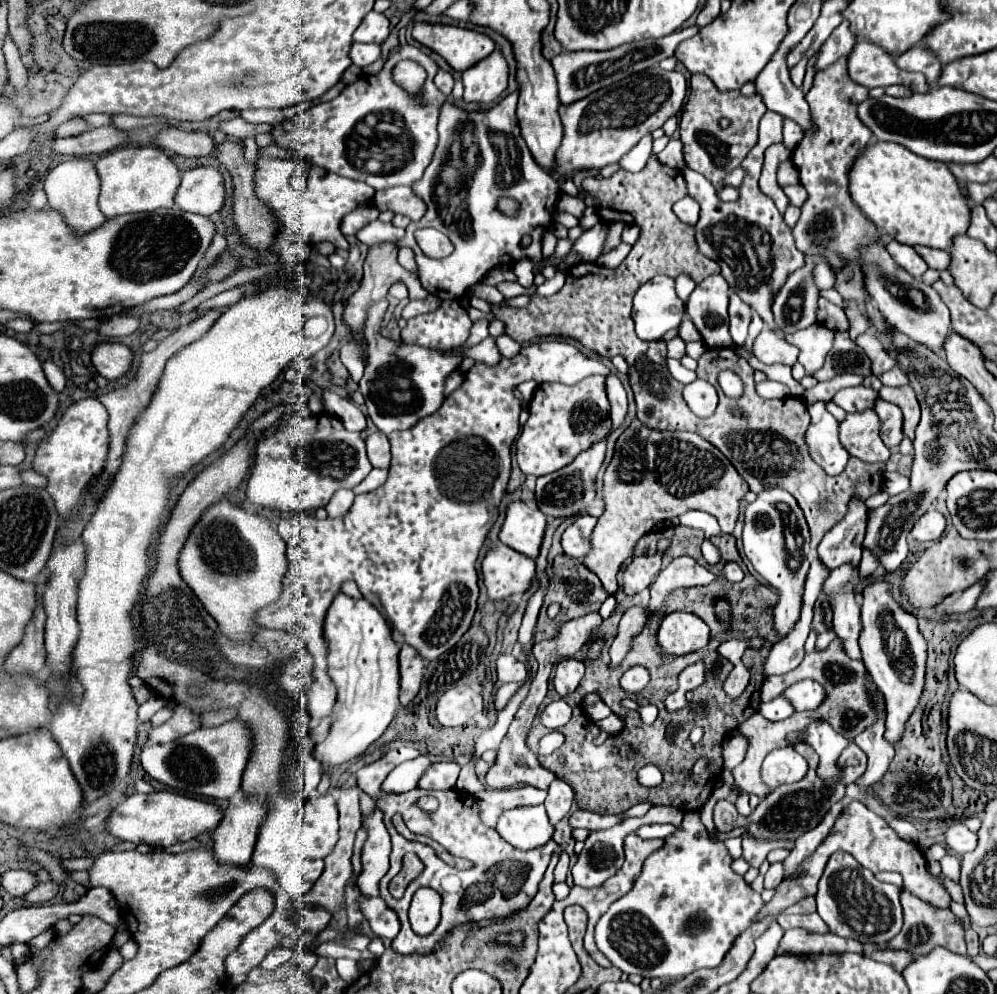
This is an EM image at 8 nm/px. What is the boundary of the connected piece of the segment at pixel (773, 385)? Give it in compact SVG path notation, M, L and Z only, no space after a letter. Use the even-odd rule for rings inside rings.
M757 382L757 394L761 398L785 398L787 396L787 386L781 382Z

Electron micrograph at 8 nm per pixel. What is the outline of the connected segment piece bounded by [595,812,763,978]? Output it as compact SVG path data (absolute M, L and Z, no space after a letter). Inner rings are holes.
M687 812L687 814L685 814L685 820L683 820L683 824L681 824L681 828L679 828L679 834L671 834L671 838L667 838L665 844L663 844L659 850L655 850L651 856L647 856L647 860L643 862L643 870L641 870L639 878L635 880L633 888L631 888L623 898L615 900L615 902L609 906L609 910L601 916L601 920L597 922L597 926L595 926L595 942L597 942L597 948L611 960L613 966L617 966L619 970L623 970L625 974L639 974L639 976L643 976L643 978L655 978L655 976L659 976L659 978L679 978L679 976L691 974L691 972L697 970L697 968L715 968L715 966L719 966L721 960L723 960L723 956L729 952L733 940L735 940L745 928L751 926L751 920L755 918L755 914L757 914L759 908L763 906L761 894L755 892L755 890L745 882L745 878L743 878L741 874L733 872L731 864L733 864L733 858L731 858L729 850L725 848L723 842L713 840L713 838L709 836L707 828L703 826L703 822L701 822L701 818L699 818L699 812Z

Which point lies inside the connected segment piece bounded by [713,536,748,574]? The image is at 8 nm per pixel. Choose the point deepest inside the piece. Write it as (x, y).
(726, 545)

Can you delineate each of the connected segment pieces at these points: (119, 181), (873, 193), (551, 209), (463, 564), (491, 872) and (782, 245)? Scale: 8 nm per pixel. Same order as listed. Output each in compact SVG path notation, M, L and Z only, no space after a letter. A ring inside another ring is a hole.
M121 146L103 154L97 160L97 172L101 178L101 212L111 216L147 212L157 208L169 208L175 204L175 194L181 182L181 174L171 158L153 146Z
M873 142L853 162L849 194L861 212L885 234L901 244L923 244L947 250L953 236L969 226L969 202L947 164L933 162L893 142Z
M519 90L511 92L489 110L469 112L449 100L441 104L437 150L423 178L411 186L415 196L425 202L427 212L417 224L409 224L405 238L397 242L399 246L413 248L415 262L419 266L417 278L429 294L441 300L461 298L505 258L515 258L515 262L525 258L539 262L543 258L541 236L553 225L559 187L553 176L533 162L533 156L519 134L519 122L515 116L517 100ZM505 196L517 200L517 216L507 216L497 210L499 198ZM425 226L445 232L453 242L455 250L447 258L433 260L421 252L413 232ZM523 234L531 234L533 238L527 248L519 248Z
M543 340L539 344L523 346L519 356L503 358L497 366L485 366L477 362L467 372L463 386L457 388L435 414L421 418L405 432L391 432L387 436L391 442L393 458L389 478L383 486L373 492L355 496L353 508L345 518L317 520L309 514L297 514L291 540L287 540L287 546L293 542L293 548L291 552L287 548L289 570L283 578L281 596L271 606L259 610L255 622L263 628L273 628L297 636L305 642L307 650L311 650L311 656L315 658L315 670L311 672L311 682L303 688L311 720L321 720L335 708L335 686L327 676L327 646L323 640L323 618L331 604L333 586L353 578L363 596L379 598L377 606L393 628L393 640L397 644L413 646L425 660L435 660L445 650L453 648L473 620L479 596L475 560L489 528L497 520L497 508L511 474L509 446L519 434L517 420L522 410L521 403L513 398L511 390L517 384L529 380L534 380L538 385L547 382L575 384L593 374L607 376L609 368L599 360L585 358L577 348L561 340Z
M412 747L389 750L379 760L359 768L355 776L357 776L357 786L365 794L369 794L375 800L375 804L383 810L383 818L391 818L393 814L399 812L405 816L405 824L411 832L429 836L435 842L439 842L443 848L447 848L453 856L473 862L473 868L467 870L467 874L461 874L461 870L439 870L437 872L439 876L433 882L429 882L423 874L423 886L431 886L443 896L441 922L433 930L433 950L435 950L435 946L439 946L439 942L449 934L449 930L455 930L455 926L463 926L469 922L479 924L491 918L505 918L513 912L527 908L533 896L537 894L537 886L543 878L547 864L550 863L551 854L557 850L557 844L550 840L539 848L519 852L507 842L497 842L499 834L495 830L487 830L481 824L477 816L479 808L475 798L459 790L441 792L441 790L413 788L405 794L389 794L389 796L381 794L381 784L385 776L403 761L418 756L419 752ZM421 796L435 796L439 800L439 808L437 812L433 812L433 816L413 806L413 802Z
M765 112L759 126L759 140L751 148L747 158L741 162L741 168L745 170L745 182L741 184L739 198L735 202L721 202L711 182L707 182L707 178L703 178L699 172L693 172L691 168L683 168L689 196L701 204L701 216L699 222L695 224L699 252L721 266L721 274L729 282L731 290L739 294L763 318L763 322L771 330L775 330L775 322L773 322L769 298L773 298L773 294L783 286L787 274L803 266L803 258L805 258L795 248L791 228L785 224L781 212L775 208L773 200L765 196L757 186L759 174L763 170L765 148L783 142L781 126L783 126L781 114Z

